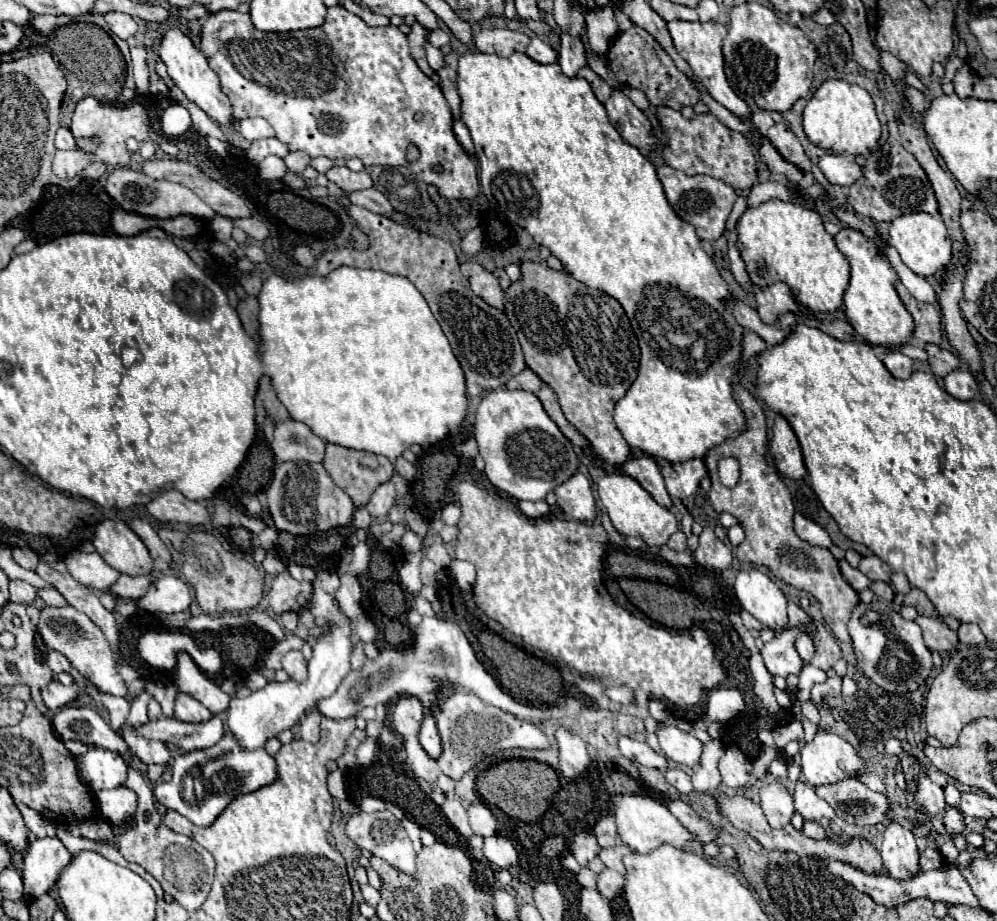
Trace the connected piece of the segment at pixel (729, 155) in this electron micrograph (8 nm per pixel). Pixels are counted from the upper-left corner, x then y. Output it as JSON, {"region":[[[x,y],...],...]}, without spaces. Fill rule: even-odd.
{"region":[[[666,106],[658,108],[656,116],[668,136],[668,146],[664,148],[664,160],[668,166],[688,176],[708,174],[720,178],[736,190],[748,190],[756,182],[756,156],[748,140],[740,132],[724,126],[716,116],[696,114],[692,120],[686,120],[680,112]]]}

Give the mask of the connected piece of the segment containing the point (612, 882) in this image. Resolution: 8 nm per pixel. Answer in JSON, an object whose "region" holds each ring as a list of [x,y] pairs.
{"region":[[[604,870],[598,874],[598,892],[606,898],[612,900],[620,890],[624,888],[624,876],[616,874],[614,870]]]}

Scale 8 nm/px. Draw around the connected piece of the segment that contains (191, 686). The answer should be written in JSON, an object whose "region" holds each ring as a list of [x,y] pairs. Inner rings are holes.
{"region":[[[184,652],[178,654],[178,668],[174,674],[174,686],[178,688],[178,692],[190,694],[198,702],[202,702],[212,714],[220,714],[228,708],[230,696],[224,694],[210,678],[206,678],[196,668],[192,658]]]}

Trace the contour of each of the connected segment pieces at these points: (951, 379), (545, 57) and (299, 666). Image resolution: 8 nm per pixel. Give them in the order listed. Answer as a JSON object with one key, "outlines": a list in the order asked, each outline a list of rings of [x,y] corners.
{"outlines":[[[[964,366],[952,370],[946,376],[944,388],[948,390],[948,394],[952,394],[958,400],[974,400],[980,396],[980,386],[978,386],[976,376]]],[[[540,38],[530,40],[526,54],[538,64],[554,64],[556,62],[556,52],[548,44],[544,44]]],[[[292,650],[282,658],[282,666],[288,672],[292,680],[302,682],[306,678],[306,658],[302,656],[300,650]]]]}

